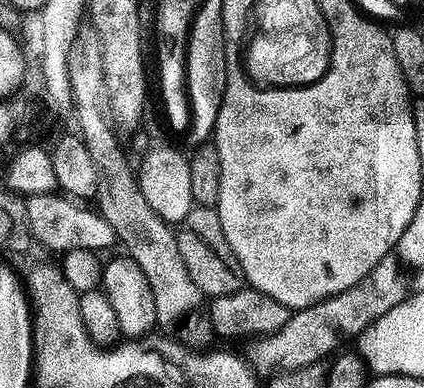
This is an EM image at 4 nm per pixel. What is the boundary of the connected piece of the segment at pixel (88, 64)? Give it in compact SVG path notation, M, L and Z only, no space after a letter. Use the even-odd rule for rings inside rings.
M82 25L71 44L69 91L73 94L71 113L77 117L76 133L85 142L91 160L97 165L99 181L95 195L96 209L107 220L107 224L115 228L117 242L125 245L124 253L135 264L139 264L139 268L143 268L147 284L151 284L151 296L155 296L157 326L165 329L162 331L166 335L176 336L190 348L208 347L211 327L208 317L203 316L203 295L199 288L195 288L191 276L187 276L187 268L179 256L174 227L151 212L151 208L143 200L137 190L134 167L129 167L129 162L113 135L114 129L106 107L100 38L93 25Z

